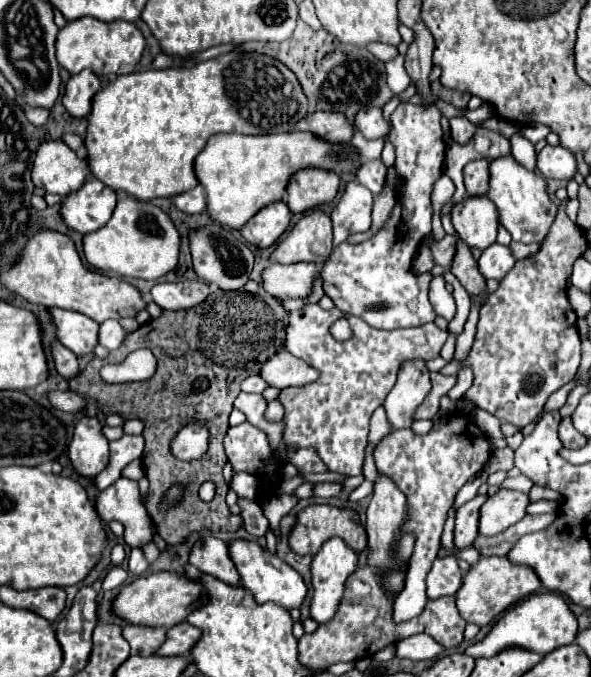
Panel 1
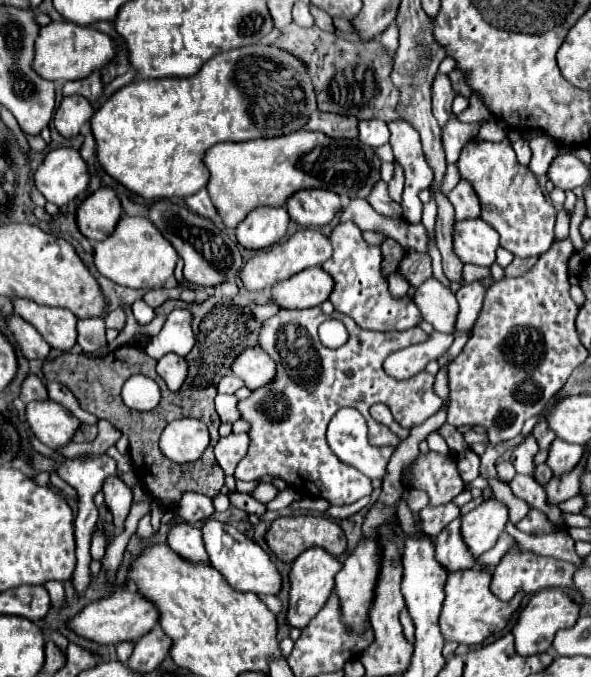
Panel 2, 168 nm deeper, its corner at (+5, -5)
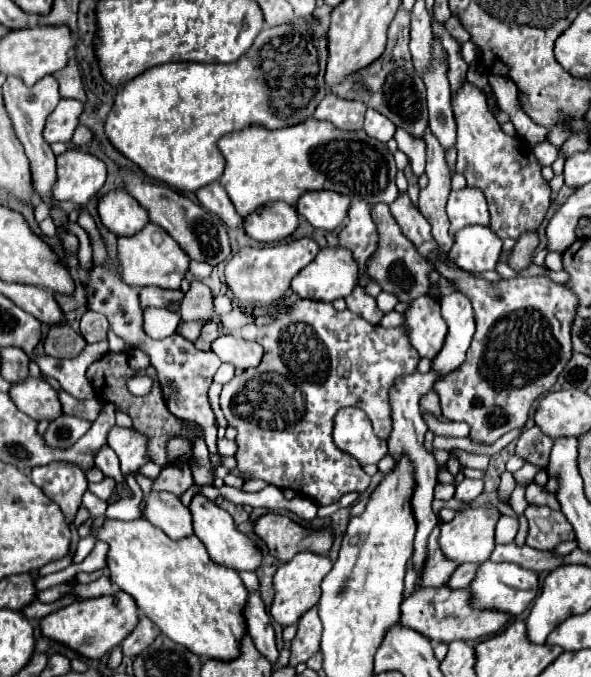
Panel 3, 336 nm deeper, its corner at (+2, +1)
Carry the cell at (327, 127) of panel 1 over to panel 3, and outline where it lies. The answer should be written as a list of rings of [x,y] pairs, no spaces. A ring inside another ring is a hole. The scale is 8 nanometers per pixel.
[[[329,94],[321,100],[313,116],[317,120],[333,122],[341,130],[361,130],[365,110],[367,106],[359,104],[357,100],[343,100],[335,94]]]

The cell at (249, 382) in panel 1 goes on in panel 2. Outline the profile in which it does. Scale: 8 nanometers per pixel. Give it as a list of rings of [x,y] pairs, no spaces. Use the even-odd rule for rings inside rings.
[[[228,374],[220,380],[218,392],[220,394],[236,394],[236,390],[240,390],[244,386],[244,382],[240,382],[240,378],[236,378],[234,374]]]

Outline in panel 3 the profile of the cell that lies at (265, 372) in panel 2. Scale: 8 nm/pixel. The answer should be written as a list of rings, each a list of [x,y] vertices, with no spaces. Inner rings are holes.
[[[233,334],[219,336],[211,344],[211,350],[221,358],[221,362],[229,362],[241,370],[257,366],[263,358],[263,348],[257,342],[247,342]]]

